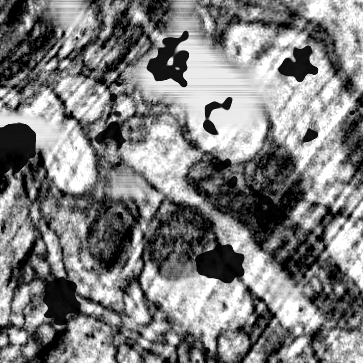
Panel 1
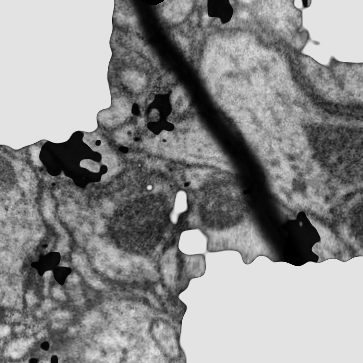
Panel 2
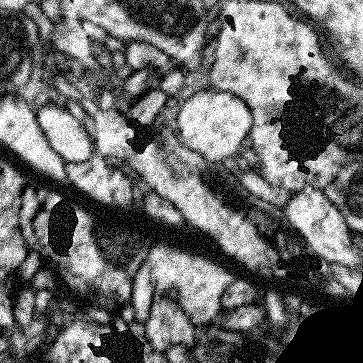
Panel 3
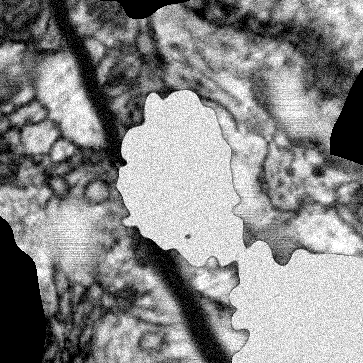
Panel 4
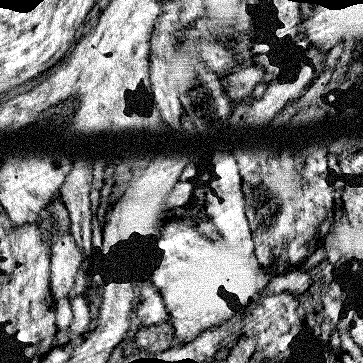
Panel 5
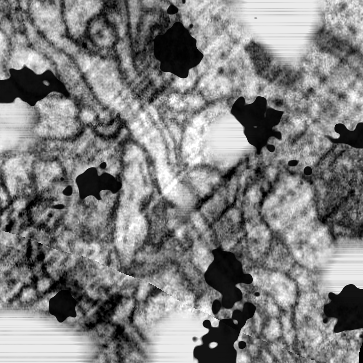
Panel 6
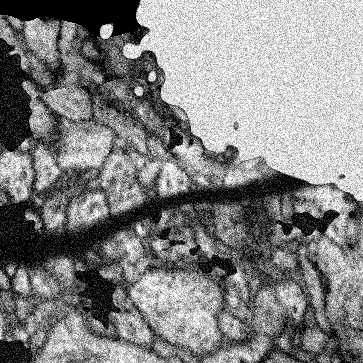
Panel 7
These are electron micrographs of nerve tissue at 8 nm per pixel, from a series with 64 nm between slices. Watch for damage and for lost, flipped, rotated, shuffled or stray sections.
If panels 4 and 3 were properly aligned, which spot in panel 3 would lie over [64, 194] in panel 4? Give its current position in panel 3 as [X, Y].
[30, 203]

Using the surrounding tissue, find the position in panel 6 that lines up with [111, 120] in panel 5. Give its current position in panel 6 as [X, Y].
[234, 73]

